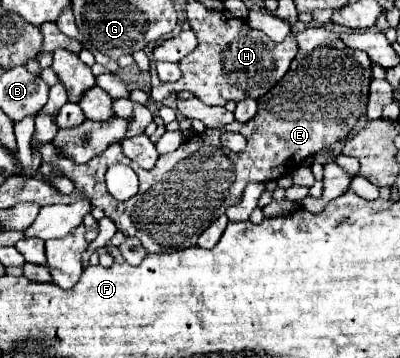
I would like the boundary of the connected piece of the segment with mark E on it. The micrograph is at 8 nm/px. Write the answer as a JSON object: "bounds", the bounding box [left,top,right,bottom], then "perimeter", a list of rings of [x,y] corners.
{"bounds":[36,27,372,253],"perimeter":[[[306,27],[296,31],[294,39],[298,43],[298,55],[288,73],[258,99],[258,113],[250,121],[234,121],[228,127],[228,131],[238,131],[248,141],[246,149],[240,153],[220,145],[220,135],[224,133],[222,127],[196,133],[176,151],[160,155],[152,171],[128,163],[140,179],[138,193],[128,201],[114,199],[106,191],[104,181],[104,173],[110,165],[126,163],[120,143],[112,143],[104,153],[96,155],[96,159],[78,165],[60,155],[50,141],[36,147],[42,163],[56,163],[56,169],[76,185],[76,191],[84,193],[92,205],[100,207],[126,237],[138,237],[148,253],[172,253],[192,247],[200,237],[198,233],[202,233],[216,217],[224,215],[230,205],[240,203],[248,183],[268,183],[290,175],[306,161],[306,157],[346,139],[366,111],[368,85],[372,81],[372,63],[368,55],[346,47],[338,33],[324,27]]]}

